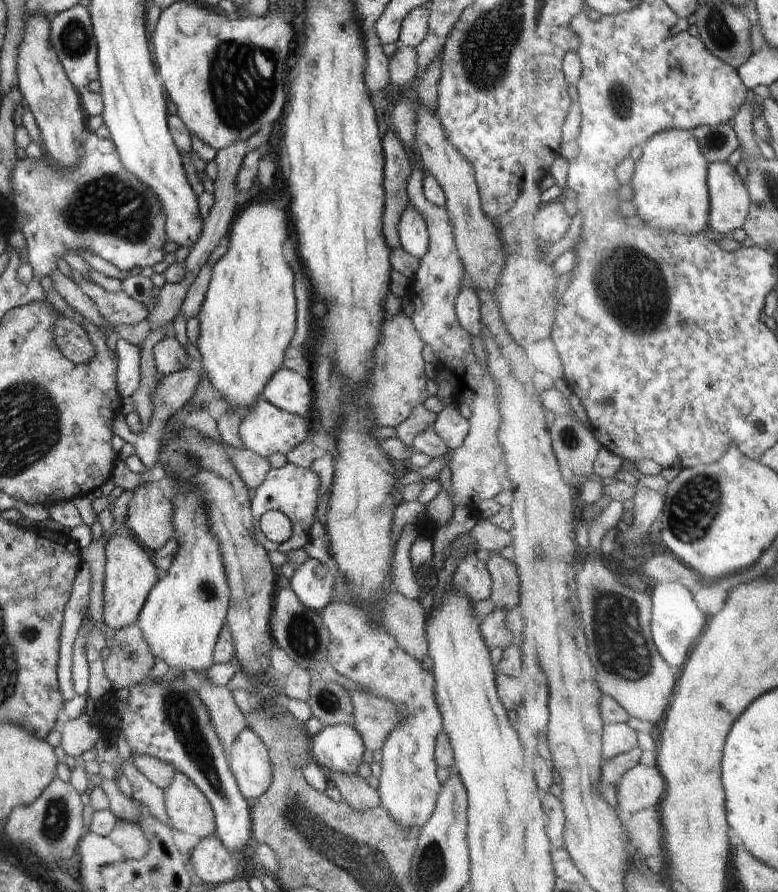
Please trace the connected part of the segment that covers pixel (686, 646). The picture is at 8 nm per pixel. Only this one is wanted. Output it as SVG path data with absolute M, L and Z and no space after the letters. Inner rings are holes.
M666 582L666 584L658 584L655 588L653 635L662 656L679 672L689 661L692 650L705 633L709 618L688 586L682 583Z

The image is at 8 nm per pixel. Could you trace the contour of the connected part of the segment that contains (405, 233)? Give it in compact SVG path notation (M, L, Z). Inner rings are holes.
M412 207L407 209L399 217L397 226L401 247L420 260L429 249L429 232L421 217L421 214Z

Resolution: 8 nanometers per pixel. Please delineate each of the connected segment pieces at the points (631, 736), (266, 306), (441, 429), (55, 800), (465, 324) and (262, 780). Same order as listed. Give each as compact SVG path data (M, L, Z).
M608 723L605 726L605 760L638 750L638 731L628 723Z
M270 202L240 206L229 230L228 252L214 264L204 302L196 316L199 322L194 334L203 372L221 399L238 413L241 420L250 414L270 377L283 367L284 350L296 330L295 277L282 252L282 244L288 236L286 228L288 222L284 210Z
M453 403L437 414L433 429L447 447L455 451L464 442L469 426L469 420L462 416L458 406Z
M56 776L34 804L16 807L9 814L4 832L14 844L32 850L42 862L68 860L78 856L77 848L86 832L82 810L84 805L80 794L69 782L65 783Z
M462 286L456 295L454 306L458 324L470 335L481 337L480 303L476 290Z
M244 729L229 750L229 765L236 784L247 800L257 800L273 781L270 757L262 739Z

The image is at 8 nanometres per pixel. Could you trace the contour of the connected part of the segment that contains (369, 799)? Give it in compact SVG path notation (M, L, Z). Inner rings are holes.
M335 774L330 776L329 783L338 788L342 800L355 811L372 810L381 804L378 791L360 775Z

